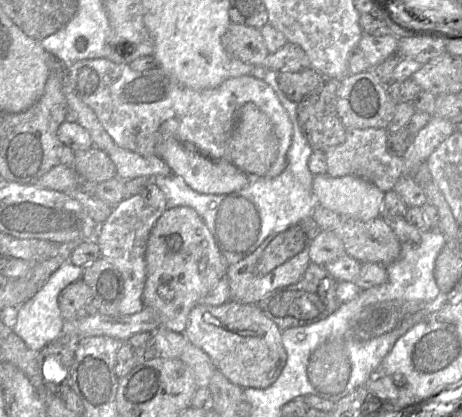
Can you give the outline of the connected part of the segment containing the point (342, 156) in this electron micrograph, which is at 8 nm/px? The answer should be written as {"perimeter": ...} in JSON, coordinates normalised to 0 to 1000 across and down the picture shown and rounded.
{"perimeter":[[[786,307],[749,309],[747,338],[706,360],[706,420],[729,427],[764,420],[814,444],[827,460],[851,456],[861,429],[874,420],[872,376],[848,374],[838,365],[833,309]]]}

